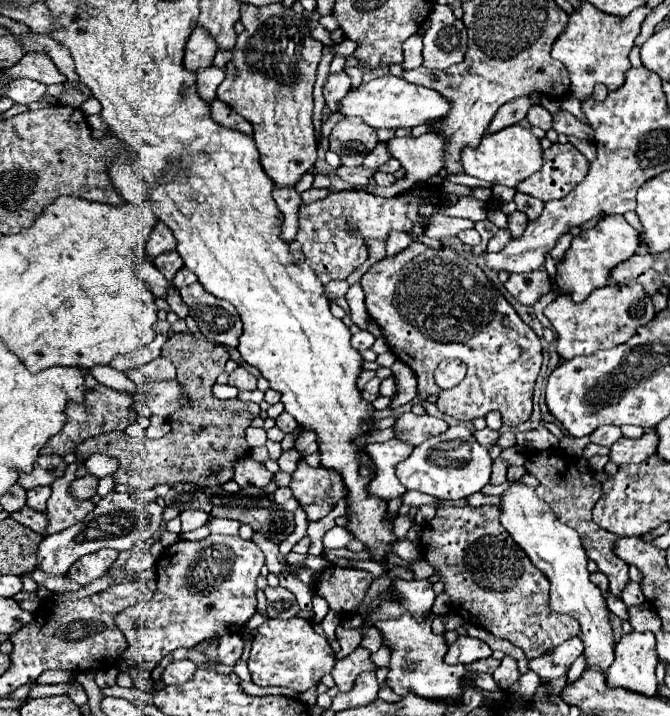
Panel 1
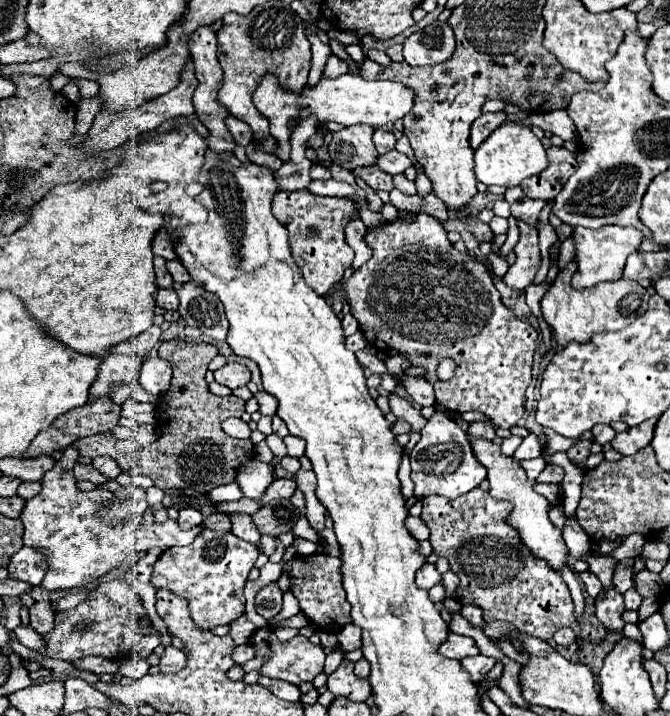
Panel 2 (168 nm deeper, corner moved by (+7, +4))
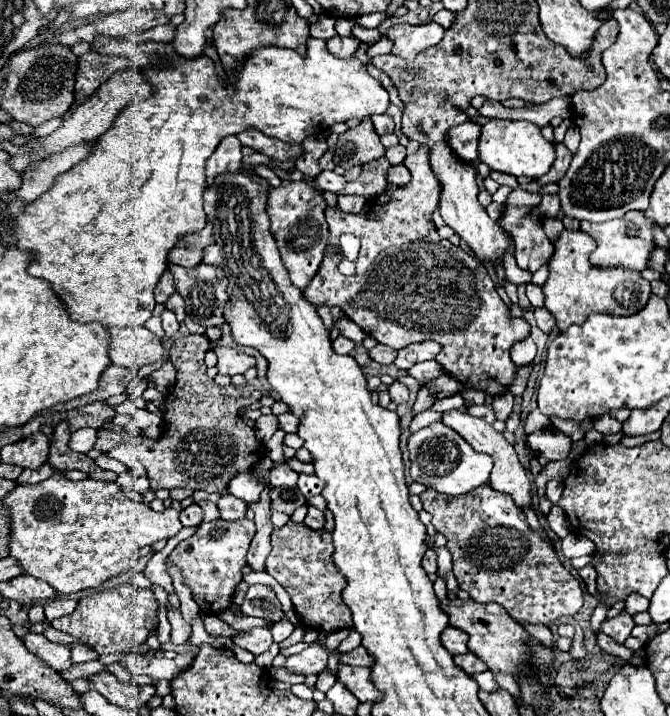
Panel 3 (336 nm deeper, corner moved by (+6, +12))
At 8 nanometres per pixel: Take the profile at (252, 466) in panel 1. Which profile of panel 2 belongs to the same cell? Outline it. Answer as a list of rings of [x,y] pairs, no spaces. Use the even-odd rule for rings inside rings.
[[[249,458],[245,464],[237,468],[235,482],[239,484],[243,496],[261,498],[265,488],[273,482],[273,470],[269,464],[259,462],[257,458]]]

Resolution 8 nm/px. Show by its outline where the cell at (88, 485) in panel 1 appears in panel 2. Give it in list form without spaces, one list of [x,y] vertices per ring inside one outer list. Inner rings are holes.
[[[75,464],[73,472],[75,472],[75,480],[77,480],[77,482],[81,482],[81,480],[89,480],[89,482],[93,482],[95,486],[107,482],[107,478],[105,478],[103,474],[99,474],[91,464]]]

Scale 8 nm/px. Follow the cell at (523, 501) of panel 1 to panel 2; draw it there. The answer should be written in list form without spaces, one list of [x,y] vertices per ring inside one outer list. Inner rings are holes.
[[[471,438],[471,446],[473,452],[477,456],[477,460],[487,468],[487,480],[489,480],[489,494],[497,500],[507,500],[509,504],[513,504],[513,510],[507,516],[507,522],[517,530],[521,542],[531,550],[531,554],[535,558],[543,558],[547,560],[547,564],[561,574],[561,568],[567,566],[567,544],[563,540],[563,532],[551,524],[547,512],[549,512],[549,502],[545,496],[537,494],[533,490],[533,484],[527,480],[525,470],[517,464],[517,460],[513,460],[511,456],[503,456],[499,452],[499,446],[489,442],[489,440],[477,440]]]

